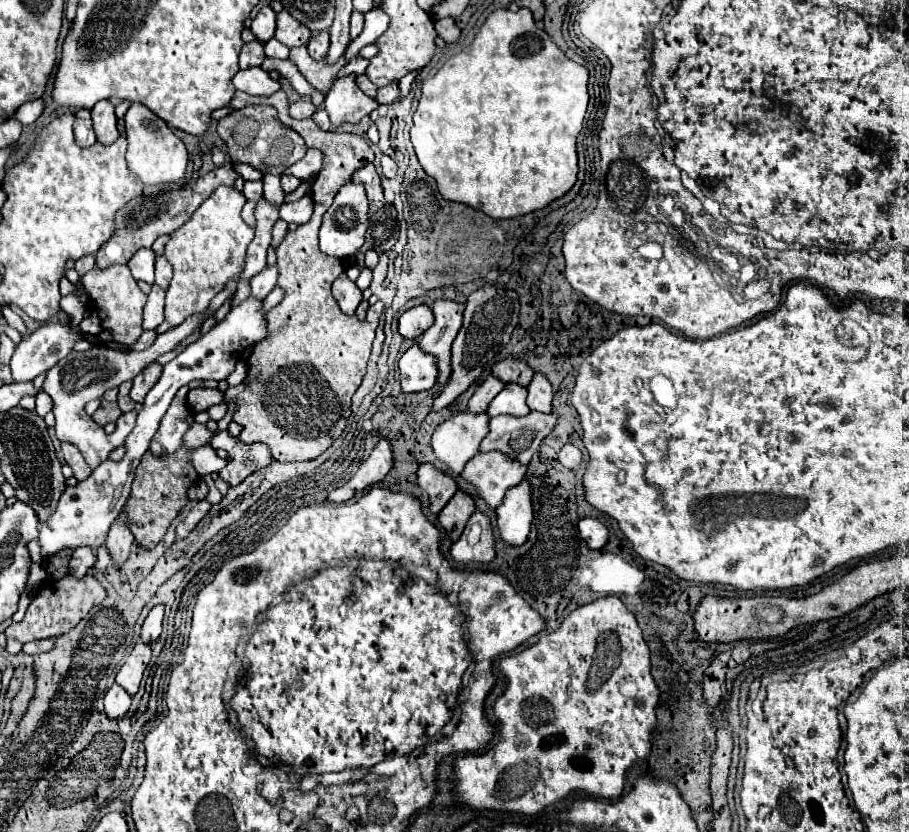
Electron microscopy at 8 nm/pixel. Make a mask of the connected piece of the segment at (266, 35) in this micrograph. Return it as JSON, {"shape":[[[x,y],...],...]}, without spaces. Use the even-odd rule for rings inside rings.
{"shape":[[[263,6],[259,10],[259,14],[251,22],[251,32],[261,42],[269,42],[273,38],[273,34],[275,34],[275,12],[271,10],[271,6]]]}

